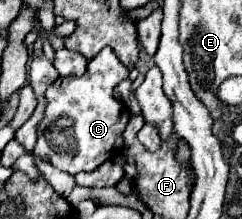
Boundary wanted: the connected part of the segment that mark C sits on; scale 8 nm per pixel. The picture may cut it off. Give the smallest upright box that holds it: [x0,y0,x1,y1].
[33,48,130,174]

